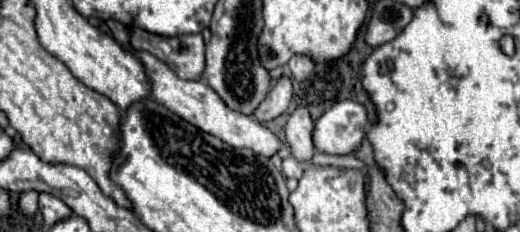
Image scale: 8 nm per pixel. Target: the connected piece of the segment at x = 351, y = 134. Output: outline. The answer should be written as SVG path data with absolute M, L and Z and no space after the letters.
M353 100L337 102L315 122L315 148L319 152L339 156L353 154L365 138L367 122L369 118L365 106Z

